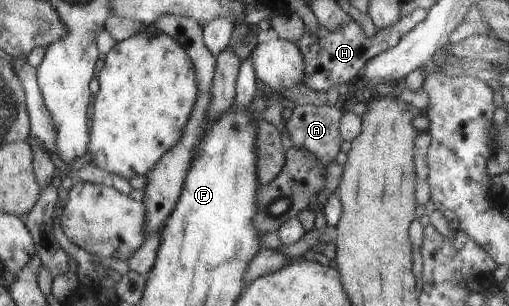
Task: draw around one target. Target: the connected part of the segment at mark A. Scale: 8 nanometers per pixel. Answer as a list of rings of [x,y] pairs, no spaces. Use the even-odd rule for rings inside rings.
[[[295,105],[291,118],[285,123],[285,128],[291,136],[293,146],[303,148],[305,152],[313,154],[321,166],[328,166],[335,160],[342,143],[340,122],[343,111],[330,106]]]

